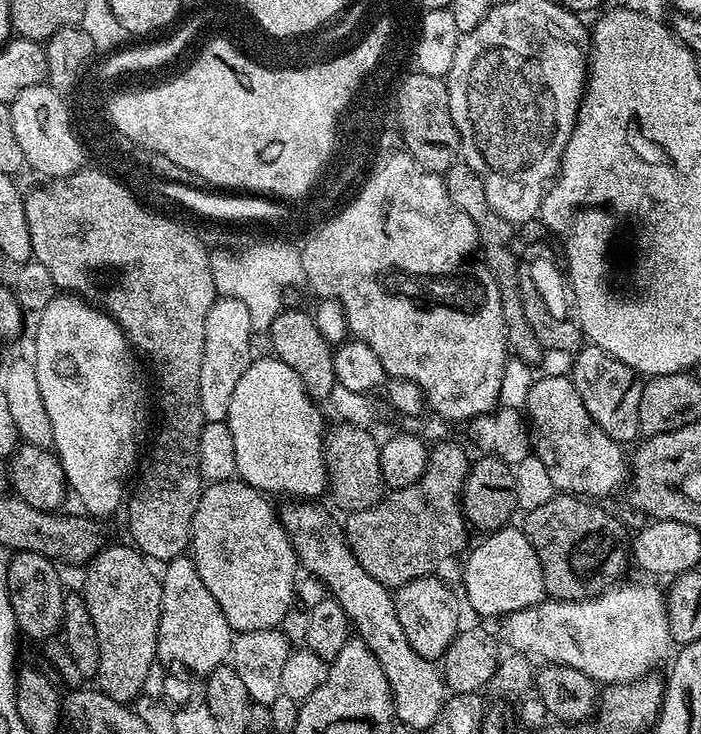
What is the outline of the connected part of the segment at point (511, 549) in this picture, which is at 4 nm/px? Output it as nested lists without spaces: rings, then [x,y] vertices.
[[[505,526],[485,535],[484,541],[467,553],[468,561],[464,564],[464,592],[468,595],[468,604],[480,616],[496,616],[503,618],[509,612],[532,607],[545,599],[544,579],[542,578],[542,566],[538,562],[538,554],[534,546],[525,538],[519,527]]]

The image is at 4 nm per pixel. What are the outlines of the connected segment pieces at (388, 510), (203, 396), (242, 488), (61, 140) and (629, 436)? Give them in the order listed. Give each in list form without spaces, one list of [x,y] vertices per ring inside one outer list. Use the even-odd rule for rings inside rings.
[[[433,443],[428,453],[428,468],[422,478],[418,478],[418,482],[389,491],[379,504],[366,510],[347,513],[348,521],[345,519],[342,524],[344,539],[348,542],[348,549],[354,554],[354,558],[358,558],[362,570],[366,570],[370,578],[395,590],[414,578],[433,575],[437,571],[436,567],[448,555],[456,556],[460,551],[465,551],[464,543],[468,540],[470,528],[461,511],[461,492],[469,467],[470,457],[458,445]]]
[[[229,296],[217,299],[206,318],[206,342],[202,350],[202,370],[198,378],[198,398],[207,423],[227,421],[230,398],[234,398],[234,386],[238,386],[238,378],[246,374],[254,359],[252,339],[254,333],[250,310],[246,310],[242,302]]]
[[[239,478],[218,480],[201,491],[200,501],[194,510],[190,558],[198,570],[198,578],[202,578],[206,590],[214,594],[214,602],[218,602],[233,633],[280,628],[292,604],[294,606],[298,581],[296,551],[292,548],[288,532],[280,524],[277,509],[272,509],[268,500],[265,493],[251,488]]]
[[[47,83],[35,84],[10,101],[10,118],[14,118],[14,134],[22,145],[22,154],[27,167],[38,172],[41,177],[55,178],[79,172],[80,149],[68,130],[65,103]]]
[[[585,343],[574,355],[570,377],[586,410],[610,438],[627,442],[635,441],[641,435],[638,401],[642,399],[644,384],[637,372],[626,366],[626,362],[618,362],[618,358],[606,354],[606,350],[597,344]]]

